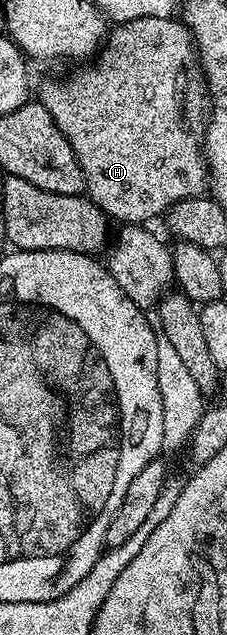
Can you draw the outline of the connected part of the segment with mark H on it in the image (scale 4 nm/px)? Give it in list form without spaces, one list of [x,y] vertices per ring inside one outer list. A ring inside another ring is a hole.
[[[147,16],[129,20],[128,23],[120,23],[110,32],[109,38],[102,44],[97,58],[80,67],[83,68],[80,71],[73,72],[68,79],[51,79],[48,83],[41,84],[40,87],[38,84],[37,99],[45,109],[49,109],[49,117],[53,117],[53,121],[57,125],[57,129],[61,129],[65,141],[69,141],[69,145],[77,157],[77,165],[81,165],[87,198],[96,203],[109,220],[116,224],[147,225],[150,224],[150,219],[155,219],[158,215],[159,218],[166,216],[168,209],[177,205],[177,201],[202,196],[209,187],[207,161],[203,157],[203,144],[201,142],[201,128],[204,126],[205,119],[204,116],[201,117],[195,112],[193,104],[187,103],[183,107],[183,91],[189,98],[195,99],[199,95],[199,90],[202,92],[205,87],[203,69],[199,66],[199,53],[195,45],[195,39],[191,35],[191,28],[175,17],[167,19],[165,17]]]

